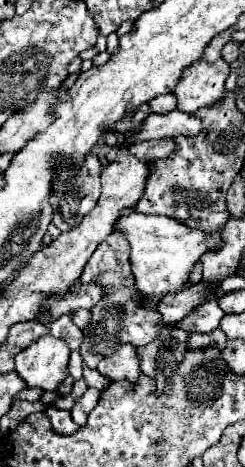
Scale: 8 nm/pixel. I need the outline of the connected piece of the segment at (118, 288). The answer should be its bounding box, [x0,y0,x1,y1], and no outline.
[80,231,160,369]

